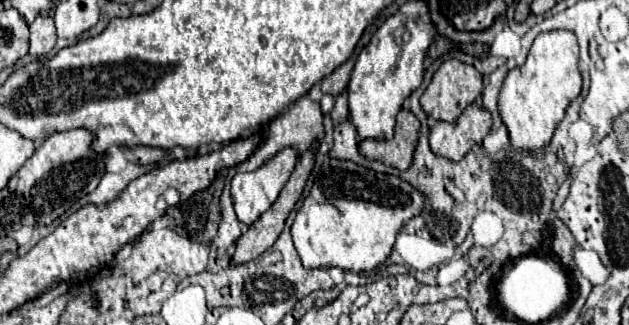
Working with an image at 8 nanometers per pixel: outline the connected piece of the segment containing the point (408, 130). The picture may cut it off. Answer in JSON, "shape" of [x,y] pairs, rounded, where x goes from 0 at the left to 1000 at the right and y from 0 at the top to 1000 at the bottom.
{"shape":[[[636,335],[630,354],[630,397],[623,428],[576,428],[569,440],[569,465],[585,483],[607,495],[633,526],[645,526],[655,502],[655,471],[661,452],[668,372],[649,335]]]}

